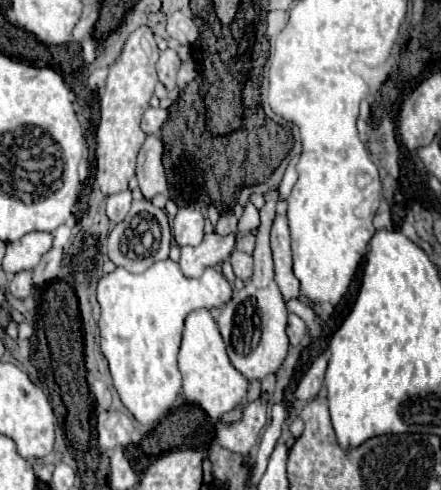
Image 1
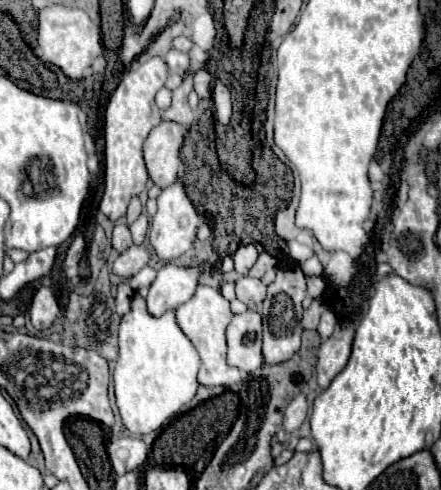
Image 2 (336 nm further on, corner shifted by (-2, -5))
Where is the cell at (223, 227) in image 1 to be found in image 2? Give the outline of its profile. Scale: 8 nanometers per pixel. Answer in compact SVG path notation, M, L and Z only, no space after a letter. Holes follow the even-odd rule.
M249 244L249 246L239 246L237 252L233 254L233 262L235 262L237 274L247 276L249 270L253 268L253 264L257 262L257 258L259 258L259 252L257 252L257 248L255 248L253 244Z

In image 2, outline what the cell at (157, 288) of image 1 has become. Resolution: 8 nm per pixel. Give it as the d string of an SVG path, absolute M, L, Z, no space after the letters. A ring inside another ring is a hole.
M135 296L131 310L121 318L119 358L113 374L115 402L125 428L131 434L143 436L167 426L169 420L195 398L199 364L199 354L177 326L175 312L153 318L145 308L145 300Z

